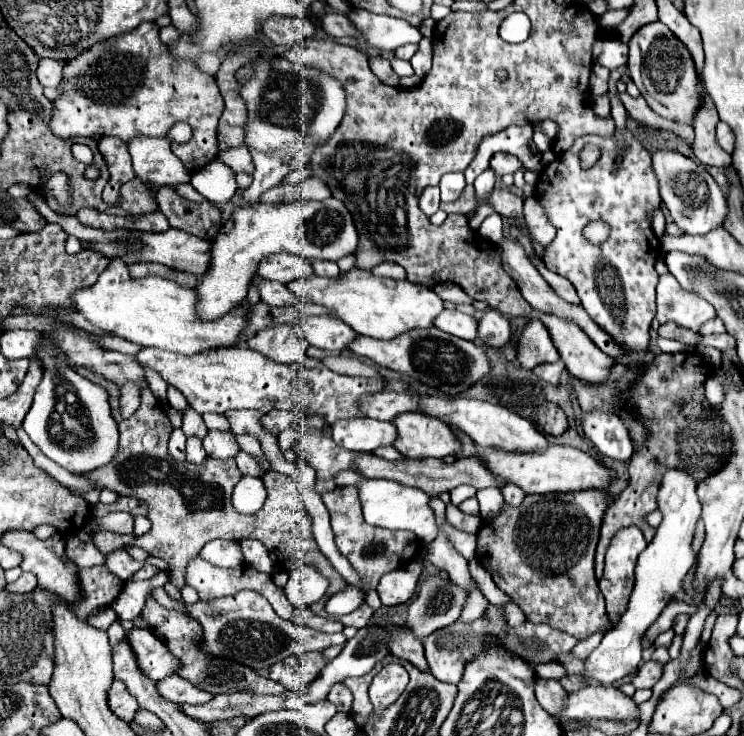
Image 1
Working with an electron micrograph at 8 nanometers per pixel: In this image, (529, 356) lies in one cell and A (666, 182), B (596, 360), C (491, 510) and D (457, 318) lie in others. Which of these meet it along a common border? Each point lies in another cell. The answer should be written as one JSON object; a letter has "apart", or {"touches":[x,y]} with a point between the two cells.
{"A":"apart","B":{"touches":[549,335]},"C":"apart","D":"apart"}

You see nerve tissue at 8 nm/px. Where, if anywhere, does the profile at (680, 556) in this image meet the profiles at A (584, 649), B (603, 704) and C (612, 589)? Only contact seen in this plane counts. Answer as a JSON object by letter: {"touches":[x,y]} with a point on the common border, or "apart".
{"A":{"touches":[596,647]},"B":{"touches":[600,684]},"C":{"touches":[633,585]}}

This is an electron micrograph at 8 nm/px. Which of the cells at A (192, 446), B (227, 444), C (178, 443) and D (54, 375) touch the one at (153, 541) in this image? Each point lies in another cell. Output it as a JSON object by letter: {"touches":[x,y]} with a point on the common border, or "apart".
{"A":{"touches":[197,464]},"B":{"touches":[220,458]},"C":{"touches":[167,451]},"D":{"touches":[115,423]}}

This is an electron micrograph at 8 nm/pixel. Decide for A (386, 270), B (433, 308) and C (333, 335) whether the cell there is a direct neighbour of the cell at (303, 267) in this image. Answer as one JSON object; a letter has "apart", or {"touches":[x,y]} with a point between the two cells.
{"A":"apart","B":{"touches":[299,277]},"C":"apart"}

